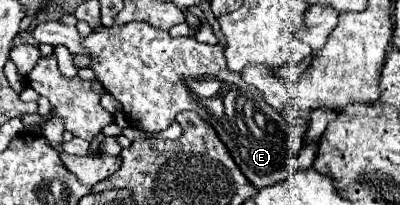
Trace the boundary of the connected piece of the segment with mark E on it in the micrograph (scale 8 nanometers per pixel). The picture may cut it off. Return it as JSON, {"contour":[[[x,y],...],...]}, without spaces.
{"contour":[[[46,21],[38,23],[32,35],[38,43],[64,43],[72,55],[82,53],[92,57],[88,67],[94,69],[96,79],[106,91],[122,103],[124,115],[132,127],[140,131],[164,131],[180,111],[190,109],[216,129],[236,165],[256,189],[276,185],[294,173],[290,165],[302,149],[308,127],[290,129],[282,113],[270,109],[242,75],[228,71],[220,45],[204,45],[194,37],[170,37],[168,31],[148,23],[126,23],[122,29],[102,27],[82,39],[76,27]]]}

